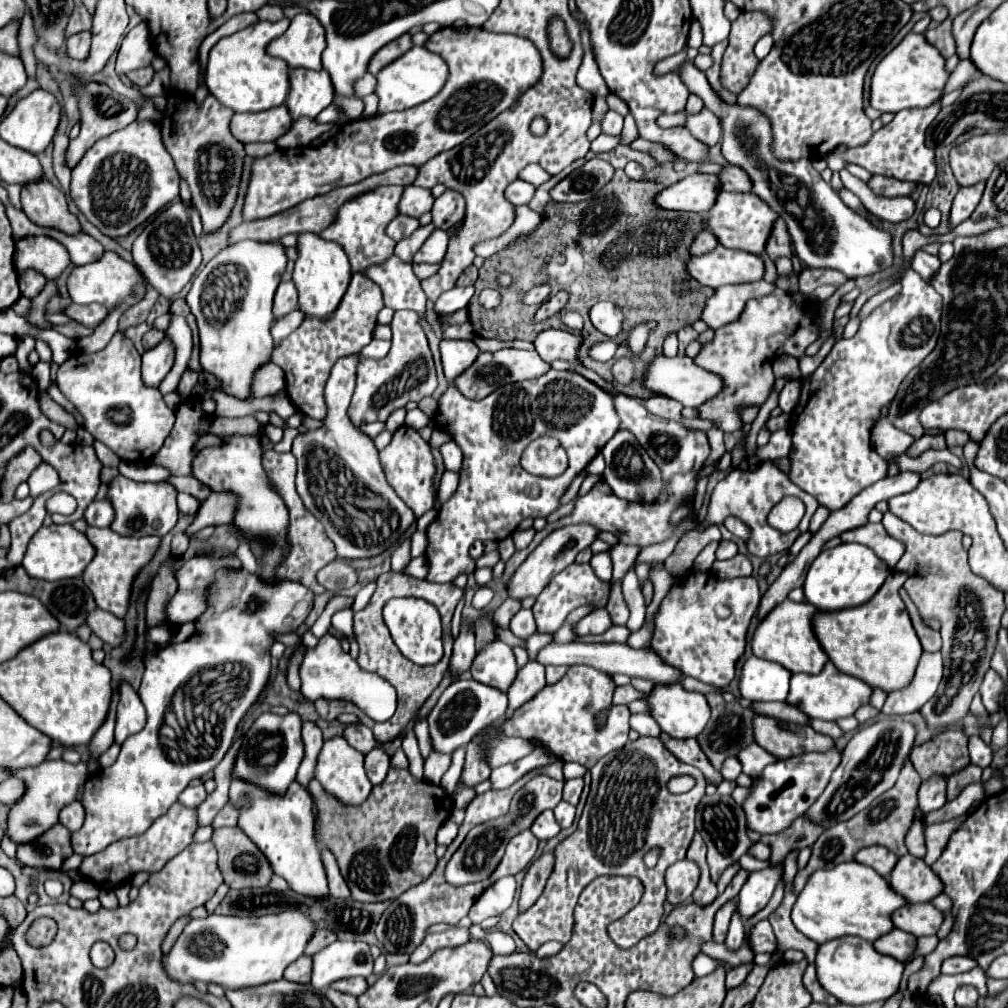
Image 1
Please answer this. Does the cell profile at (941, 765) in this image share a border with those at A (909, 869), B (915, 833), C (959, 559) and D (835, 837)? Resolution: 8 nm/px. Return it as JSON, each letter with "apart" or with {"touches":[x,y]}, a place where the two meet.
{"A":"apart","B":"apart","C":{"touches":[945,729]},"D":{"touches":[915,770]}}

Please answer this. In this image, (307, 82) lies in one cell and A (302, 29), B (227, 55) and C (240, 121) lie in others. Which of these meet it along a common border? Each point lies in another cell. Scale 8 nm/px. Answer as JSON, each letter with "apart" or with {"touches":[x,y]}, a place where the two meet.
{"A":{"touches":[306,68]},"B":{"touches":[288,86]},"C":{"touches":[288,111]}}

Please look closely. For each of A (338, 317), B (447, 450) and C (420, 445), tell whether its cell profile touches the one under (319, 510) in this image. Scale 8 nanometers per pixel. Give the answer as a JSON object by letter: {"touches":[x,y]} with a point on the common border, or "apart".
{"A":{"touches":[327,381]},"B":"apart","C":{"touches":[392,488]}}

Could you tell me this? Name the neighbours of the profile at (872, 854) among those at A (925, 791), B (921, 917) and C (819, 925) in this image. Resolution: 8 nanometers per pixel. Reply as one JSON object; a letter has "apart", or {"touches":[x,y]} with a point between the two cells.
{"A":"apart","B":"apart","C":{"touches":[871,868]}}

